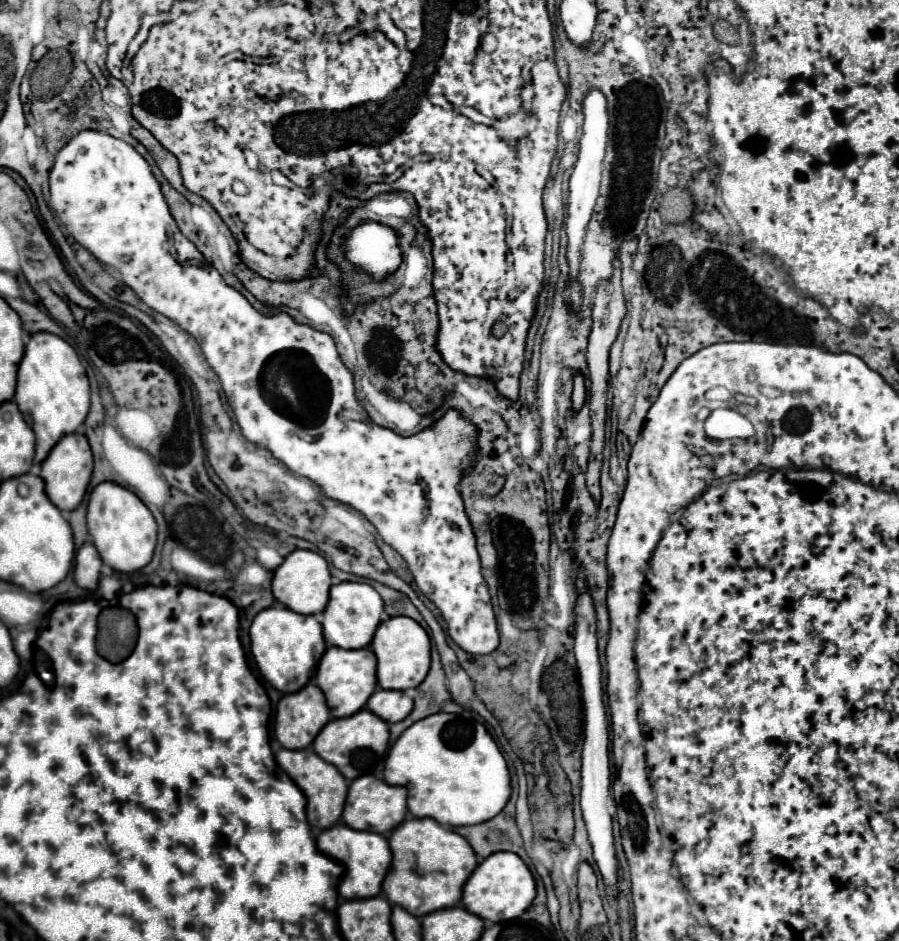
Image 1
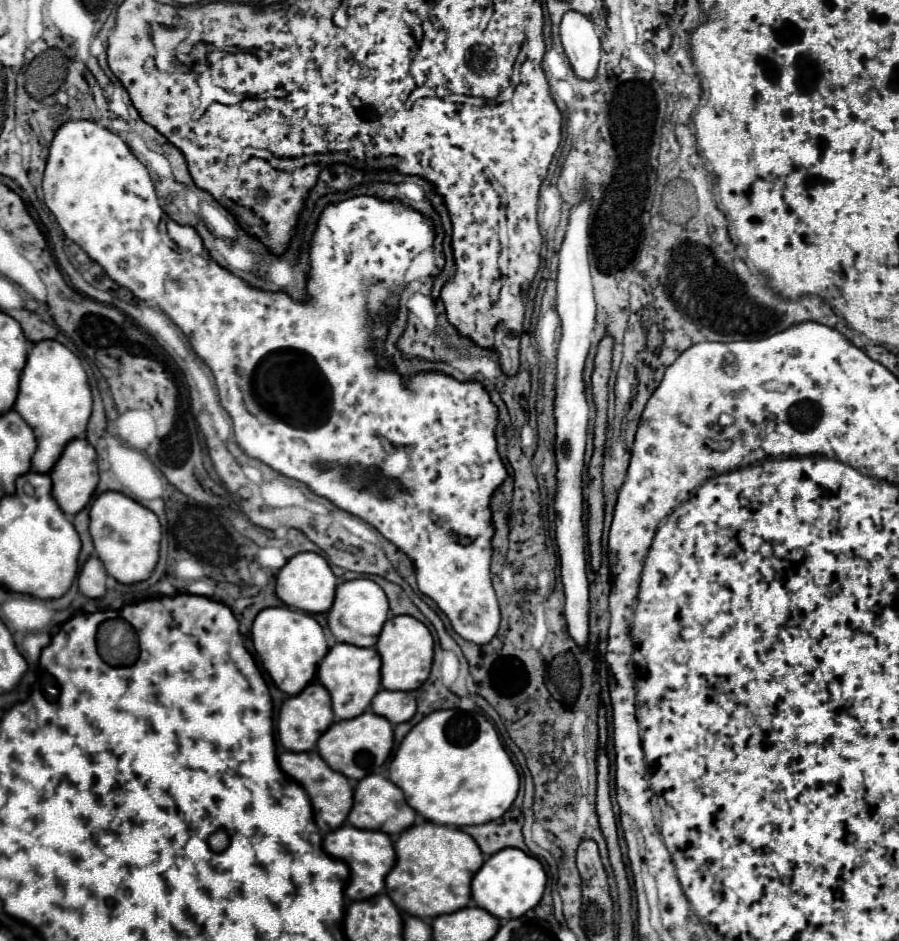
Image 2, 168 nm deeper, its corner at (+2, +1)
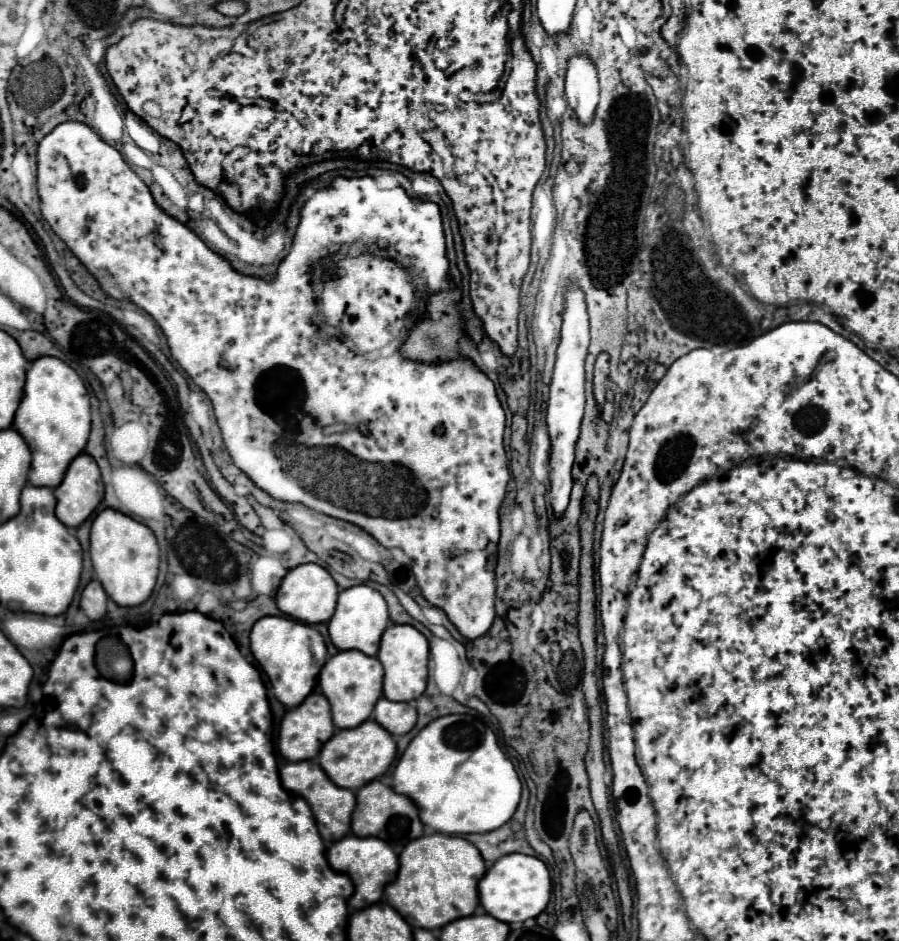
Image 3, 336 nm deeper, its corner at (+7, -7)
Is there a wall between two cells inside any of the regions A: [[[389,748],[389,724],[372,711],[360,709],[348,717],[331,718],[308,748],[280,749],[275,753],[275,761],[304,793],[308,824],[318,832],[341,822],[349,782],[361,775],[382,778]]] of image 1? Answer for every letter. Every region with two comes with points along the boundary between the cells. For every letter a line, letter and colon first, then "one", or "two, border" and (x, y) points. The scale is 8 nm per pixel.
A: two, border (310, 747), (330, 763), (349, 781)

